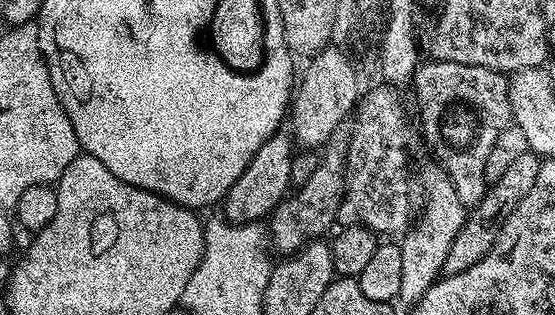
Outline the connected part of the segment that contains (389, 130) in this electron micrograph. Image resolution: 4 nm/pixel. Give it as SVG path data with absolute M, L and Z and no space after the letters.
M383 86L363 92L355 116L356 124L352 127L352 135L347 136L344 200L340 203L338 219L344 227L367 227L380 237L400 237L409 230L414 219L412 195L408 192L408 139L404 136L404 103L395 86Z

